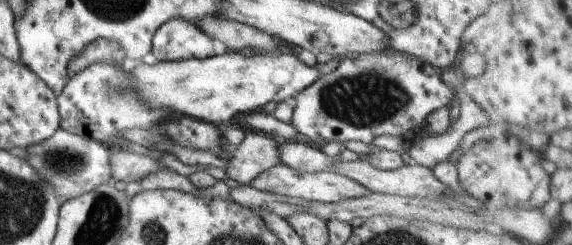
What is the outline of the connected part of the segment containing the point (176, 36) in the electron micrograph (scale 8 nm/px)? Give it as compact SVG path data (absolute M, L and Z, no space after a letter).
M181 17L162 23L151 38L151 52L158 61L205 59L214 56L212 40L194 22Z

